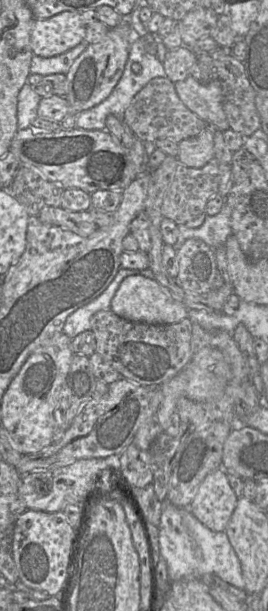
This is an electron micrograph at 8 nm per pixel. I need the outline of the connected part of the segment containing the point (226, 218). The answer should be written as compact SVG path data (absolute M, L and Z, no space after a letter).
M225 203L216 215L206 216L203 224L197 228L177 225L178 238L173 245L177 251L179 247L190 238L197 238L211 248L223 247L227 238L232 234L230 227L231 208Z

